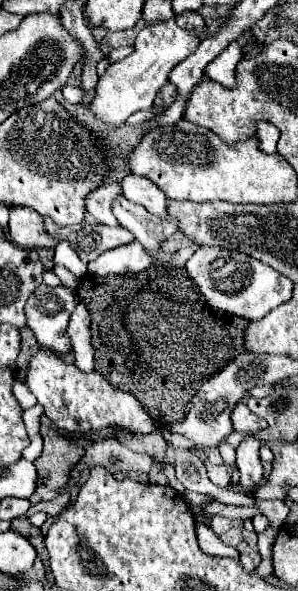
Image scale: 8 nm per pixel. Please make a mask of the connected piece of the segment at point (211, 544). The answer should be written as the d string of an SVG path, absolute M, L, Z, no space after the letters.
M198 524L196 528L196 534L198 534L198 544L200 548L206 552L206 554L212 554L212 556L230 556L230 558L240 558L238 550L232 548L232 546L226 546L222 540L218 540L218 536L206 526L206 524Z

